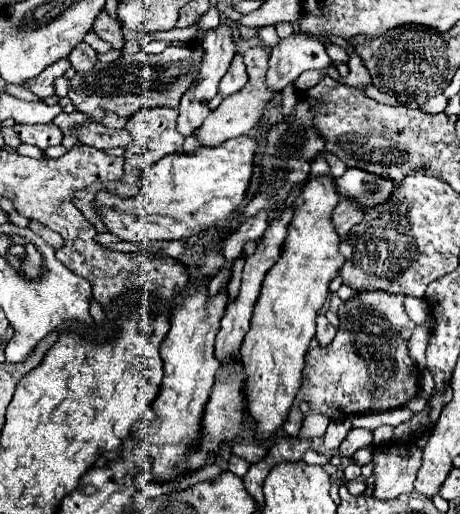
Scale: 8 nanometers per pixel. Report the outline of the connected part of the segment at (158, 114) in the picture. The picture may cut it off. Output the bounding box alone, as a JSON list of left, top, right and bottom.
[114,106,184,188]

